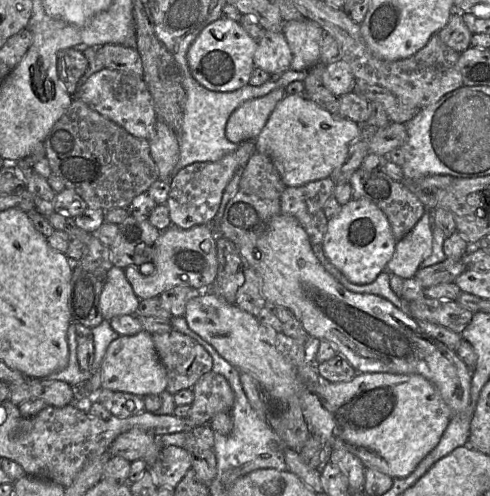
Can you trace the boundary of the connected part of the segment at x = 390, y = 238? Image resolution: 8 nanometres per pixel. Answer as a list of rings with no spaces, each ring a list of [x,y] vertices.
[[[351,199],[341,207],[340,212],[328,220],[322,246],[328,260],[352,283],[369,284],[386,269],[395,252],[396,240],[386,215],[366,199]]]

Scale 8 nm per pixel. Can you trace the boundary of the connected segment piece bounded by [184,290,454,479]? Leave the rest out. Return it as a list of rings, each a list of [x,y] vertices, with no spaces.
[[[204,290],[197,296],[192,297],[186,304],[184,314],[186,323],[193,332],[202,339],[211,344],[216,351],[231,365],[240,372],[250,374],[261,386],[261,388],[272,396],[283,400],[284,402],[299,402],[302,408],[303,417],[308,425],[310,434],[318,436],[327,447],[339,448],[357,456],[365,468],[374,468],[387,474],[393,479],[405,478],[409,476],[418,466],[418,464],[438,445],[454,413],[443,400],[436,386],[425,377],[419,374],[391,374],[391,373],[357,373],[354,378],[347,382],[327,382],[320,380],[317,383],[303,382],[298,373],[297,367],[290,361],[288,354],[284,352],[284,347],[277,338],[277,332],[271,328],[262,326],[257,318],[246,311],[240,309],[236,304],[230,304],[209,290]]]

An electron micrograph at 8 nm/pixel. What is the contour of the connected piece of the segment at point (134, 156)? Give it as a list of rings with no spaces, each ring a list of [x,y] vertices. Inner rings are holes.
[[[75,98],[44,140],[46,159],[51,171],[64,184],[83,198],[87,206],[97,209],[128,209],[133,199],[148,191],[159,178],[159,170],[150,152],[149,140],[137,138],[123,127],[92,110]]]

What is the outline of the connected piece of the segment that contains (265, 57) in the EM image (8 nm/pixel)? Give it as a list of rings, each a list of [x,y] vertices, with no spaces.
[[[265,31],[258,40],[254,65],[270,75],[282,74],[290,69],[292,53],[283,32]]]

